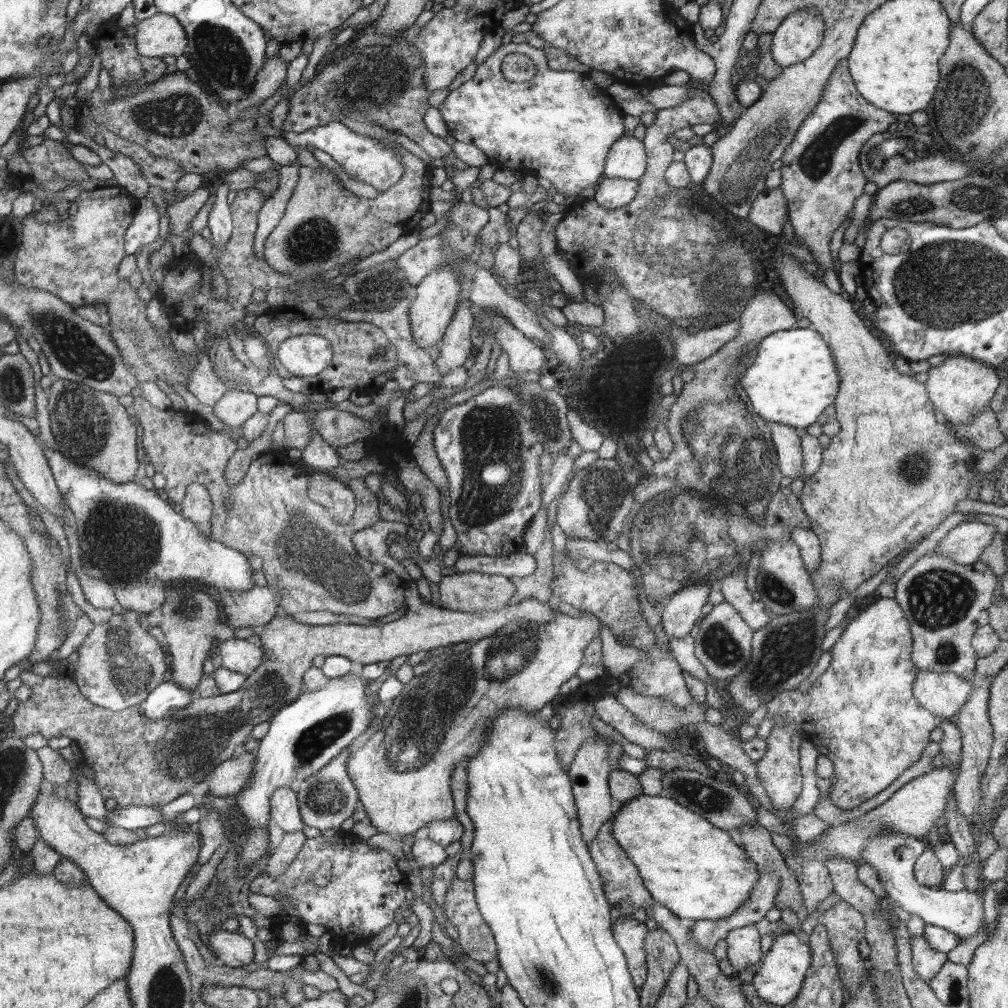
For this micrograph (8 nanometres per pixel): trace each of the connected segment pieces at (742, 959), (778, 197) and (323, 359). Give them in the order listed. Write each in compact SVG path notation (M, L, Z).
M755 924L729 930L727 942L727 958L734 966L734 972L753 970L758 971L763 960L760 949L760 933Z
M776 187L762 191L752 203L747 217L758 228L773 235L780 235L784 223L789 219L787 200L782 189Z
M302 334L284 340L276 352L277 362L293 376L317 376L332 361L334 347L324 336Z

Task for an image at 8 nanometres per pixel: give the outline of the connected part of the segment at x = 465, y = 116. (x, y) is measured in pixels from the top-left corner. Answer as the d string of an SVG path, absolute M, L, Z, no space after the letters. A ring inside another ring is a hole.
M510 42L508 44L503 44L495 53L492 53L484 62L481 62L478 65L478 69L476 69L476 73L474 76L468 80L466 83L461 85L458 89L454 89L450 91L448 97L440 106L438 107L439 112L444 118L444 122L447 126L447 132L450 136L453 136L458 142L465 142L466 144L475 144L488 158L490 158L489 162L497 169L504 169L505 167L510 168L510 170L517 170L523 174L523 176L532 175L535 177L548 178L550 182L553 184L553 187L556 189L556 192L560 194L564 194L565 196L565 204L566 210L570 209L570 207L580 200L580 193L585 188L590 188L591 186L597 185L602 181L602 178L606 175L606 160L607 156L611 152L611 147L614 146L615 142L618 139L622 139L624 134L629 134L626 132L626 128L624 128L624 113L620 112L618 108L616 108L616 104L612 102L612 98L610 96L606 96L600 88L598 88L597 84L594 84L593 80L590 78L586 78L586 75L578 74L576 71L556 71L550 70L548 66L546 66L546 54L542 52L542 50L538 50L538 48L532 47L528 43L514 43ZM510 53L522 53L526 56L529 56L536 65L538 72L536 76L530 80L530 82L510 82L504 78L501 64L504 56Z

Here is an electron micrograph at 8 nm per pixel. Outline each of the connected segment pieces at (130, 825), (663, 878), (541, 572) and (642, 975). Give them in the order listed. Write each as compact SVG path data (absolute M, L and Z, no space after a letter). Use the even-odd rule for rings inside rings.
M132 806L112 811L106 822L96 820L96 818L86 818L86 824L100 834L112 827L133 831L144 828L148 831L151 826L162 822L166 824L158 808L144 806Z
M642 794L617 805L614 816L614 841L638 869L653 900L680 919L727 919L750 899L760 880L758 865L733 833L716 828L676 800Z
M549 528L544 533L545 539L543 545L533 554L534 559L536 559L534 574L526 578L516 576L510 578L513 587L510 604L517 605L527 598L535 598L539 601L548 602L550 597L554 595L551 589L554 579L552 571L554 553L552 534Z
M632 917L618 918L614 924L614 938L626 955L628 970L637 989L644 986L650 974L647 968L647 932L645 924Z

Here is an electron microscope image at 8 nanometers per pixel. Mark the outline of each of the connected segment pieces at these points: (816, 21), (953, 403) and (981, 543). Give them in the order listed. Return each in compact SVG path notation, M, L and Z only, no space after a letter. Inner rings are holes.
M812 11L788 15L773 32L771 53L781 66L788 67L810 59L823 43L825 22Z
M949 356L940 366L928 370L925 385L936 410L946 416L948 423L955 425L969 423L977 412L990 408L989 402L1000 383L994 368L964 356Z
M966 521L965 523L960 523L958 526L952 528L945 537L938 543L937 547L932 553L936 553L942 556L951 557L958 564L972 564L979 560L984 552L984 548L988 548L994 540L995 532L999 530L991 524L984 524L980 521Z

